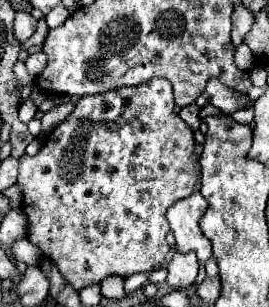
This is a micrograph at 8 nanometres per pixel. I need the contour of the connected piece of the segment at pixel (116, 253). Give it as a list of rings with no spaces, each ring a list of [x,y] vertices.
[[[154,77],[148,83],[136,85],[136,87],[122,87],[116,91],[108,91],[104,95],[92,95],[92,97],[80,97],[76,103],[76,109],[48,135],[44,147],[34,155],[22,155],[20,157],[20,175],[18,175],[18,185],[22,187],[22,211],[28,219],[28,241],[34,243],[44,257],[48,257],[58,271],[66,277],[66,281],[74,289],[84,289],[96,283],[102,283],[102,279],[110,275],[118,277],[130,277],[134,273],[150,273],[156,265],[160,265],[168,251],[170,245],[166,243],[166,233],[170,231],[168,221],[166,221],[166,211],[172,203],[178,199],[184,199],[192,195],[194,185],[200,177],[200,165],[194,165],[194,133],[192,129],[174,113],[174,95],[172,95],[172,85],[164,77]]]

